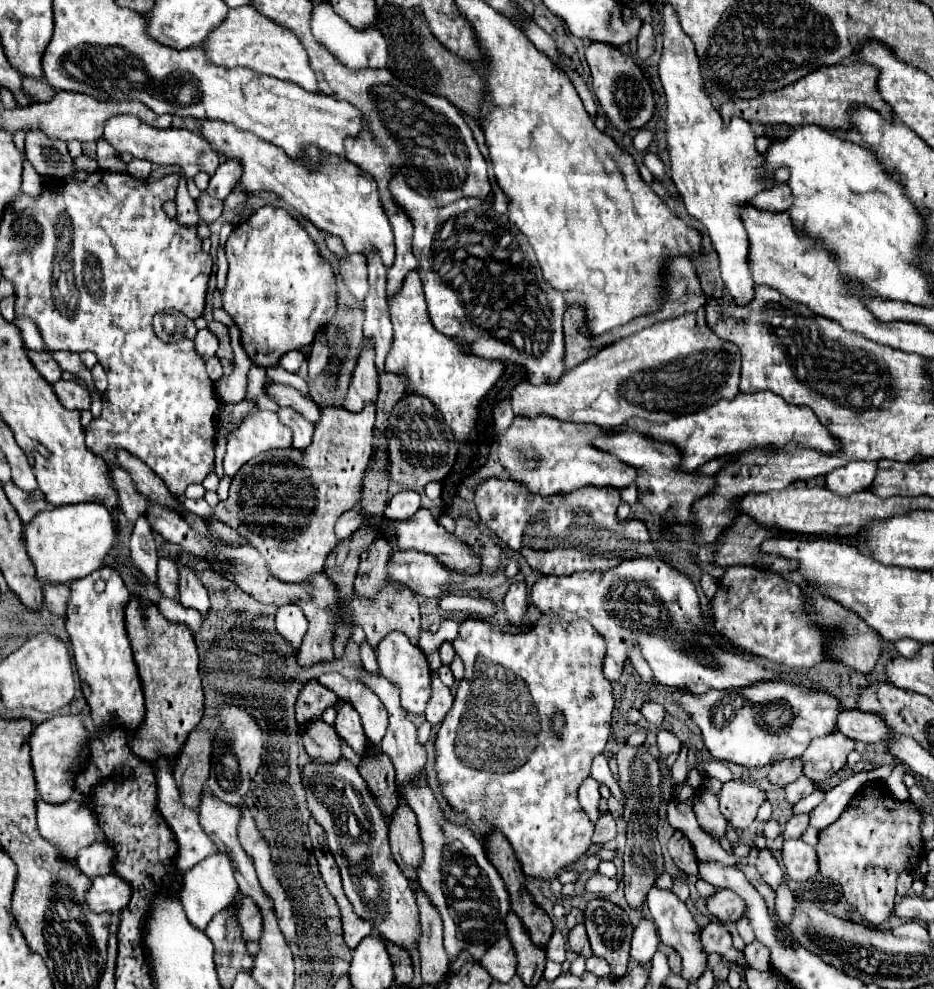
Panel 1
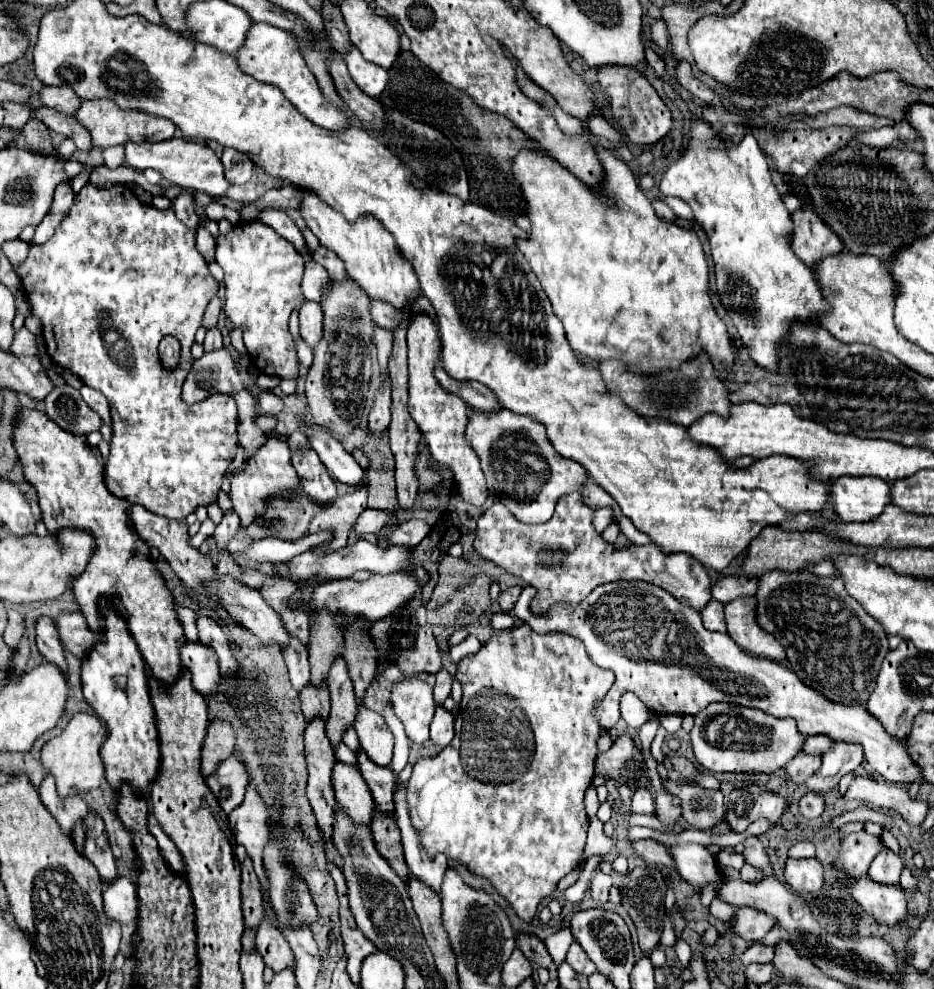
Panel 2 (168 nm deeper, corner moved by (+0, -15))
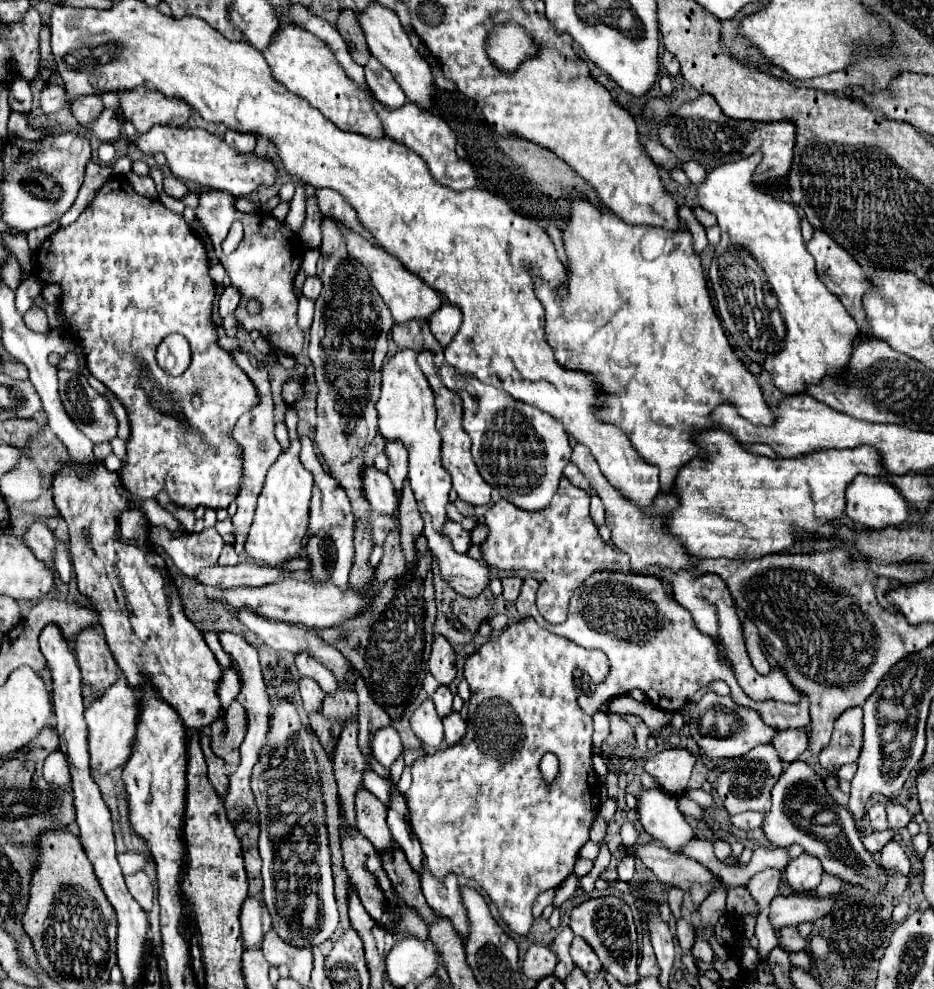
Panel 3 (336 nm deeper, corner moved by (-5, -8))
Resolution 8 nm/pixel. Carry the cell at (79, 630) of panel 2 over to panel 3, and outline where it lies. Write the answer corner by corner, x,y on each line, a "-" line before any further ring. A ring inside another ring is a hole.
97,628
81,632
73,650
81,670
81,682
91,686
95,696
101,696
119,678
119,666
111,656
103,632

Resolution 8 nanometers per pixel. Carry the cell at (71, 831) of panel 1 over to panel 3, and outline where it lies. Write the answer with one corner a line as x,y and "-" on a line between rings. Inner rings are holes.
59,748
45,758
43,776
45,776
45,780
49,784
55,784
55,786
65,786
65,784
71,782
67,760
65,760
65,756
63,756
63,752

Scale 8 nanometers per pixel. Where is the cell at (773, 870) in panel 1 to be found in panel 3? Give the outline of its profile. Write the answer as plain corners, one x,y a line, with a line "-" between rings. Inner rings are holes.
741,812
741,814
731,816
731,824
745,830
745,832
749,832
753,828
761,828
761,822
763,822
761,812

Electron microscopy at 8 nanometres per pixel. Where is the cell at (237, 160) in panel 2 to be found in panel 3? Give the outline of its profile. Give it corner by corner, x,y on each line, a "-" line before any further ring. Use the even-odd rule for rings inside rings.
229,128
225,132
225,142
241,152
253,152
255,148
255,136
247,136
247,132
231,132

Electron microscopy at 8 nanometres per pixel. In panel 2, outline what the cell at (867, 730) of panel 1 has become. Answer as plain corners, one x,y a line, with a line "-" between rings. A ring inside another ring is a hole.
810,735
810,737
806,737
804,753
824,755
830,747
834,747
834,741
836,741
836,739
830,739
828,735

